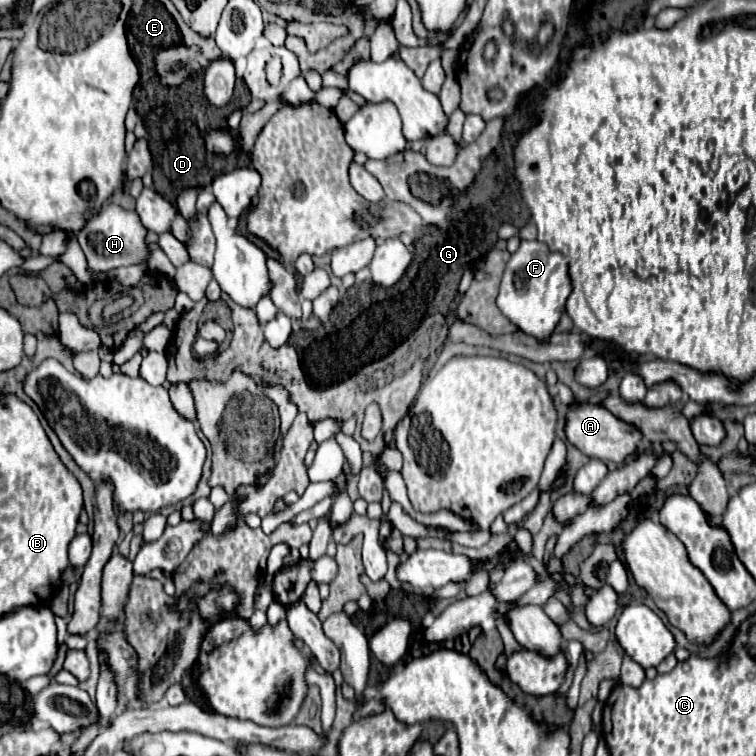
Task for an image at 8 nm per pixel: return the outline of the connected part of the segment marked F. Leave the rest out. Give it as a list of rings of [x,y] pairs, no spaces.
[[[522,241],[506,265],[496,305],[520,331],[538,339],[540,343],[546,343],[556,331],[562,313],[566,311],[570,293],[572,285],[566,257],[552,253],[540,241]]]

